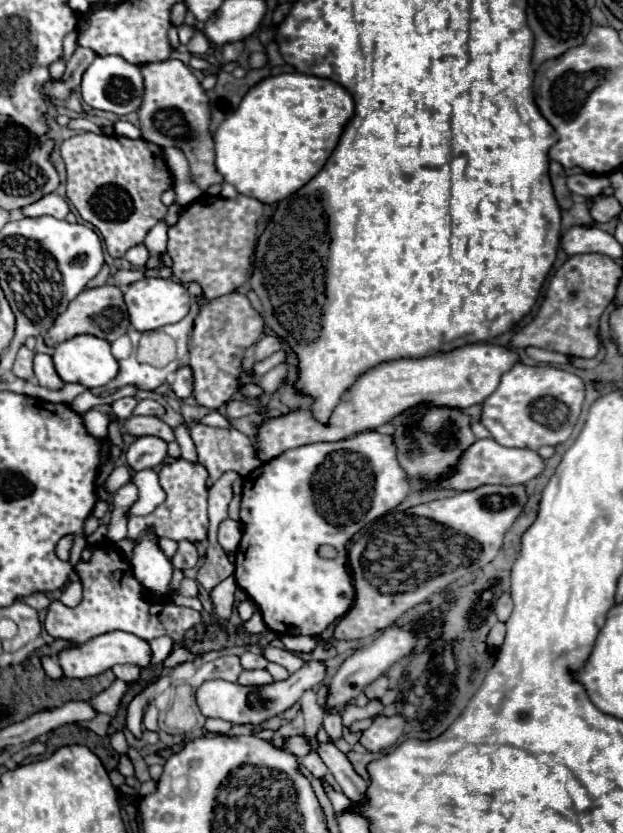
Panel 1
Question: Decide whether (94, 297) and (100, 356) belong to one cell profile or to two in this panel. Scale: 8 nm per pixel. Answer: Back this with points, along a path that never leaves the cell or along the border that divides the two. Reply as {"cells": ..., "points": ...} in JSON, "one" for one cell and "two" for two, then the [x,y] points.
{"cells":"two","points":[[52,349],[58,344],[74,338],[74,336],[84,334],[103,338],[111,343]]}

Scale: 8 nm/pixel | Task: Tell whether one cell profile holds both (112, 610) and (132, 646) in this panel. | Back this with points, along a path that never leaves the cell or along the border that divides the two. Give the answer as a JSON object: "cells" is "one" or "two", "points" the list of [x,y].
{"cells":"two","points":[[96,638],[100,634],[106,634],[106,632],[121,630],[122,632],[134,634],[134,636],[138,636],[142,640],[149,641]]}

